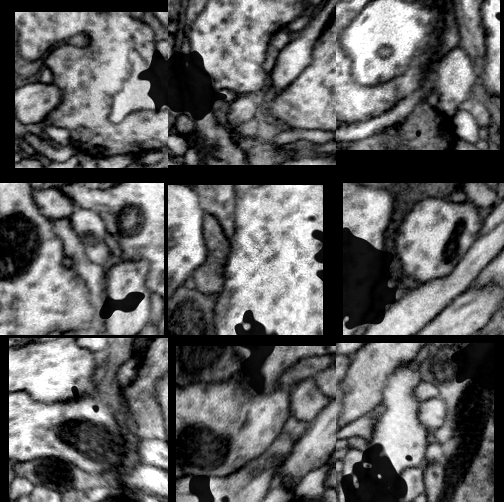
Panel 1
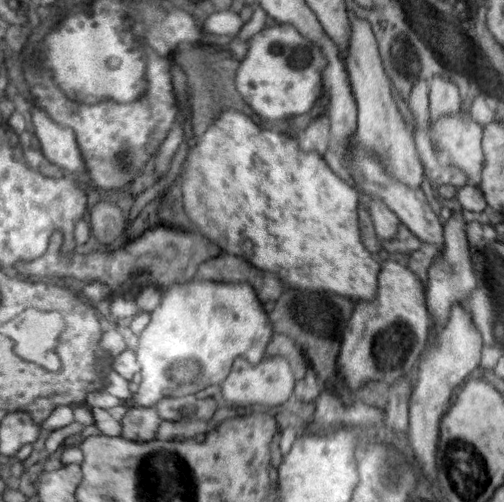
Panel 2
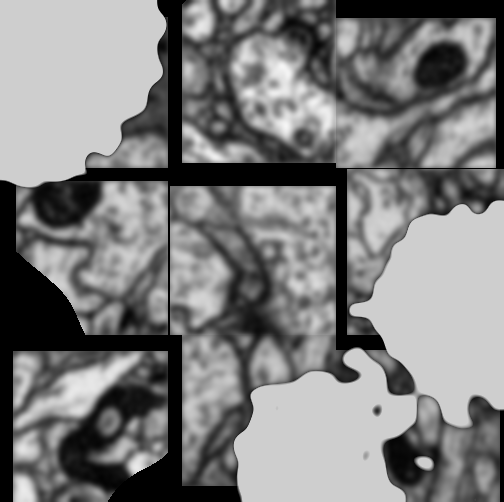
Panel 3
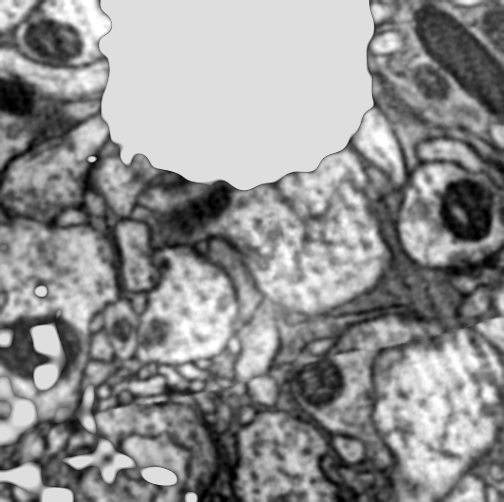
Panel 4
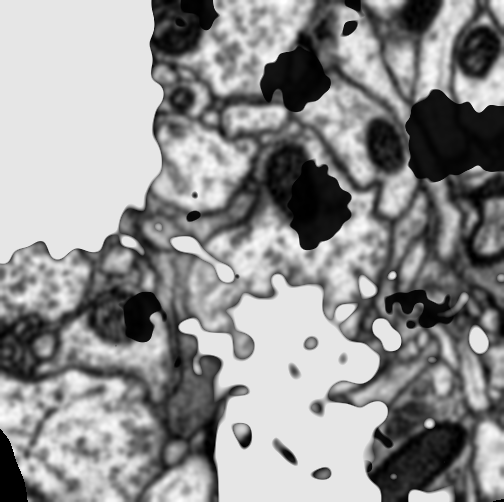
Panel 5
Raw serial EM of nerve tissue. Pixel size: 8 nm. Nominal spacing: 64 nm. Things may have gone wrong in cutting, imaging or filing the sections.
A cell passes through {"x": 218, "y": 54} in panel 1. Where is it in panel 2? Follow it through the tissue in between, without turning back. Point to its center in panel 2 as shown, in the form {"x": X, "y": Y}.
{"x": 18, "y": 211}

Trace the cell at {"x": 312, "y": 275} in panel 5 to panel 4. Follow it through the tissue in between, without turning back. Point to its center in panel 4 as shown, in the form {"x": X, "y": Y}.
{"x": 297, "y": 204}

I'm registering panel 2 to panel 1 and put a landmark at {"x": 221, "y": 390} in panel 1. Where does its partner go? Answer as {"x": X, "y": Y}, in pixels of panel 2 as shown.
{"x": 360, "y": 307}

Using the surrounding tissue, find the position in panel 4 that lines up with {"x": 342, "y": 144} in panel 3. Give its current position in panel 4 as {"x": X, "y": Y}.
{"x": 43, "y": 182}

